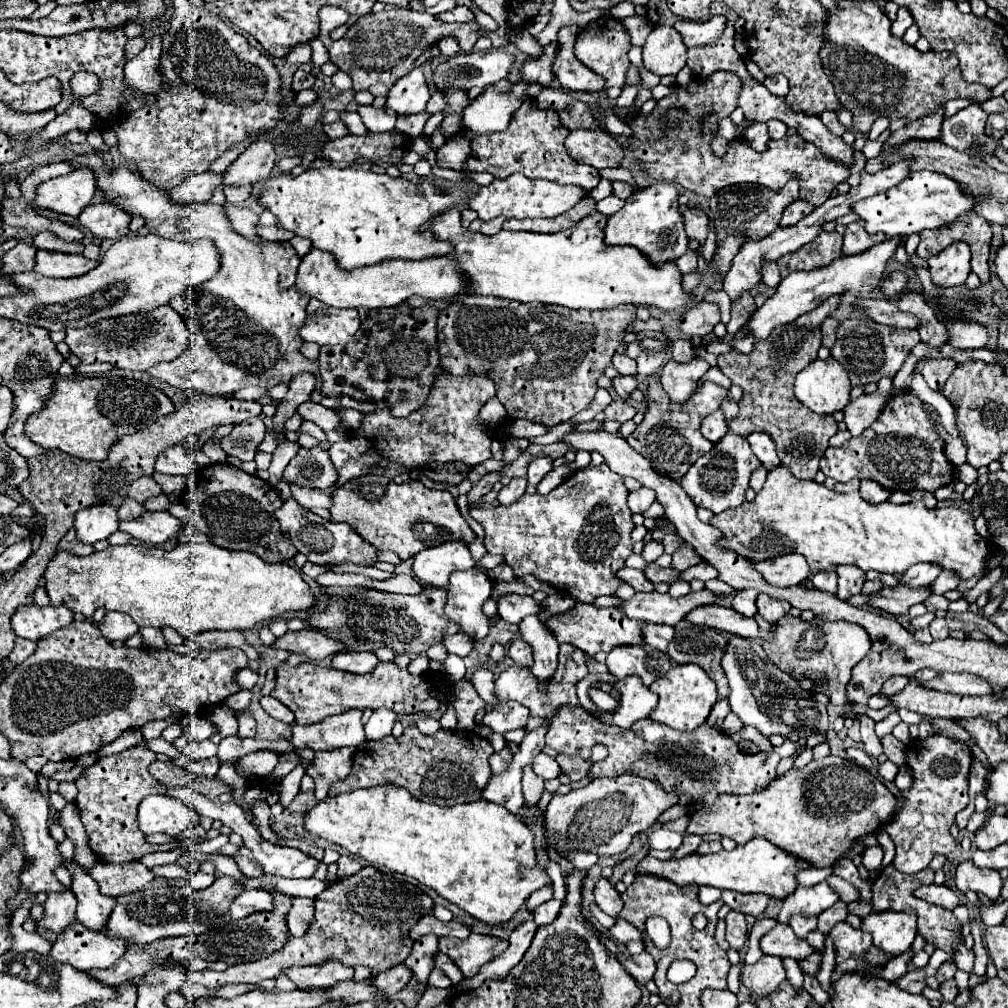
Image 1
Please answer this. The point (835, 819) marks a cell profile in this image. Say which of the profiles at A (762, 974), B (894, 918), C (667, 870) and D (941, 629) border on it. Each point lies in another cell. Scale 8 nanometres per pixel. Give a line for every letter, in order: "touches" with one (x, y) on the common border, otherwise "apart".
A: apart
B: apart
C: touches (779, 847)
D: apart

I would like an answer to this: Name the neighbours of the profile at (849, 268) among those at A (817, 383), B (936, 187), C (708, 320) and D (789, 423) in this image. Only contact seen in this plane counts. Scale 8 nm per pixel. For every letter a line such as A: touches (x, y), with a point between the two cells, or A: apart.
A: apart
B: touches (897, 235)
C: apart
D: touches (797, 317)

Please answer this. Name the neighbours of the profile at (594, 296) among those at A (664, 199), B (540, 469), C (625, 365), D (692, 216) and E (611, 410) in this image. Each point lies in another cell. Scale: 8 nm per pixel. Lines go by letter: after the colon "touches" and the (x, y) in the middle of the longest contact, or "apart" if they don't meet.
A: touches (633, 247)
B: apart
C: apart
D: apart
E: apart

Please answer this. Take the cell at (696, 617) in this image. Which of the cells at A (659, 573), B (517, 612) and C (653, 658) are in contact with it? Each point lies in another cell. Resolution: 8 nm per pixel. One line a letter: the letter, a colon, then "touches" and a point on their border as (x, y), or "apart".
A: apart
B: apart
C: apart

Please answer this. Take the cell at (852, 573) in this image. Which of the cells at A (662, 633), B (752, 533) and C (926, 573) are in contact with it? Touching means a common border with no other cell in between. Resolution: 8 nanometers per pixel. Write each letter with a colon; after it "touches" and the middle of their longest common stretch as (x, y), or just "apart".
A: apart
B: touches (851, 565)
C: apart

